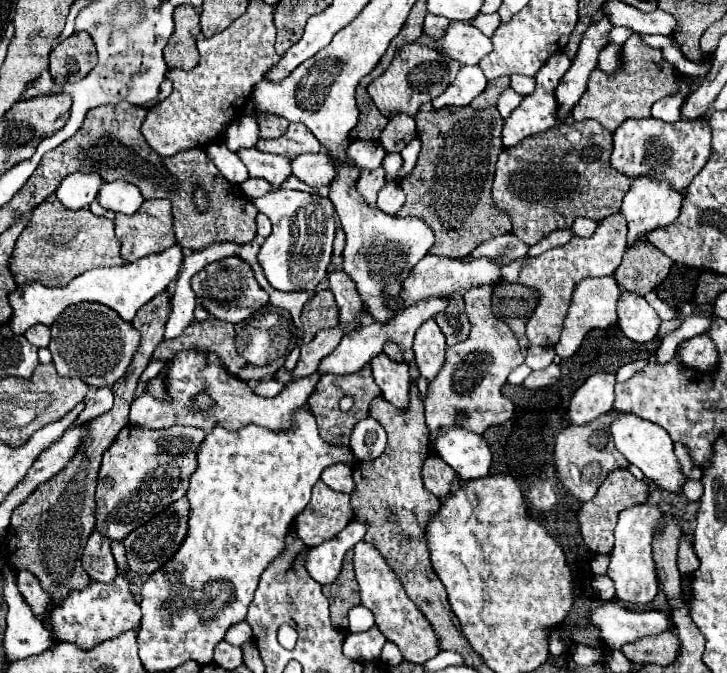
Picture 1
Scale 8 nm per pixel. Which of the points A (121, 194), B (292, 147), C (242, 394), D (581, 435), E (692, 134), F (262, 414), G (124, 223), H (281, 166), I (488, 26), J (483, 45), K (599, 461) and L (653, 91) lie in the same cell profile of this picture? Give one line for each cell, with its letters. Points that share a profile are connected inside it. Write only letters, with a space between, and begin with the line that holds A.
A
B
C F
D K
E
G
H
I
J
L

